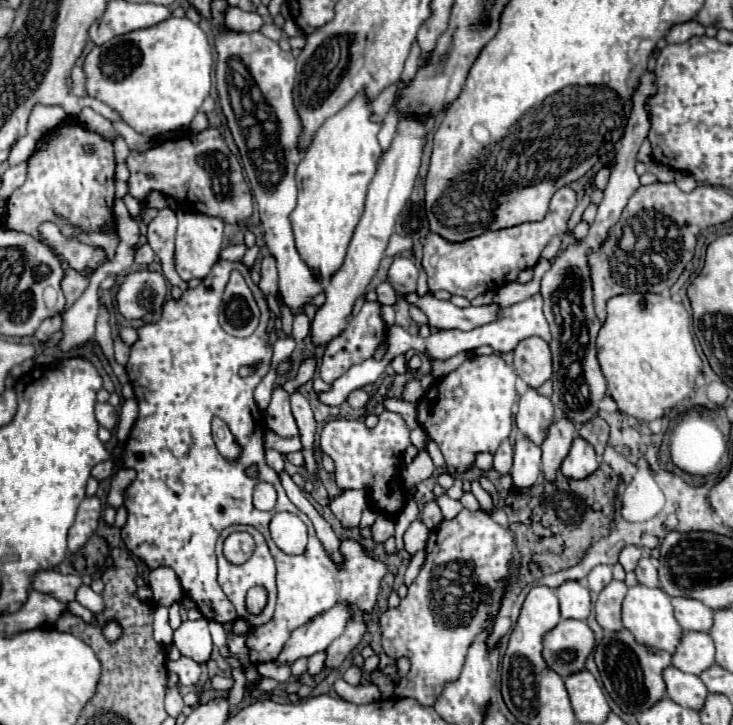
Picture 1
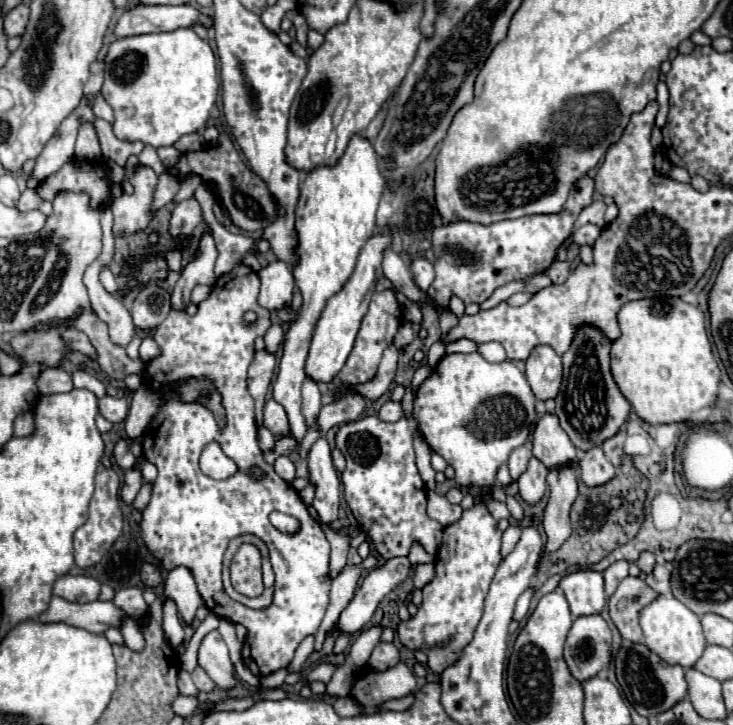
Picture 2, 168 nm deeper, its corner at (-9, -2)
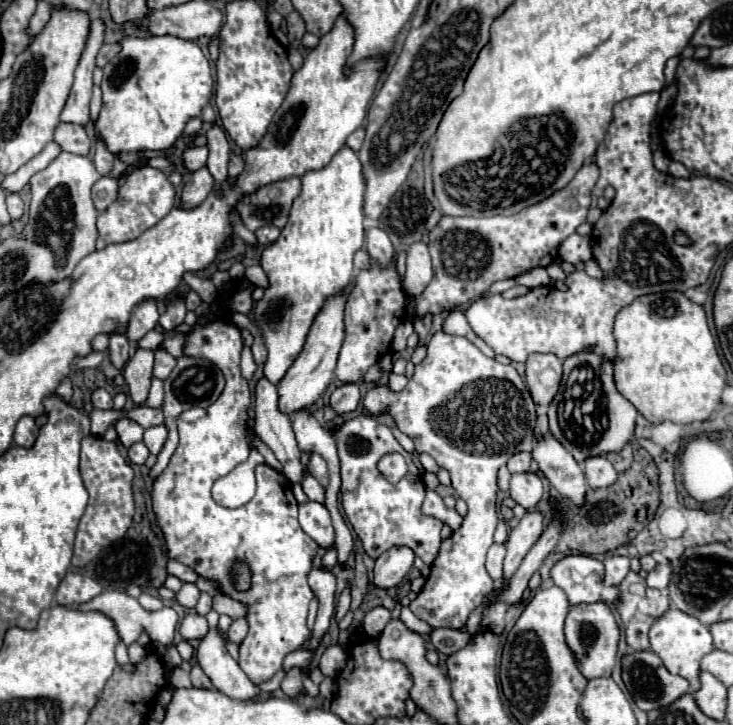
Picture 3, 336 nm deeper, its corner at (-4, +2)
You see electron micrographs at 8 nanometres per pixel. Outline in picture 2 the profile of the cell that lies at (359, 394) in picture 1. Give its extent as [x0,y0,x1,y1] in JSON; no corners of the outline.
[300,391,364,459]

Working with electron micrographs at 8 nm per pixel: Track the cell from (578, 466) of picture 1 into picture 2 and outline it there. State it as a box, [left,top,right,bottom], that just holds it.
[580,447,616,487]

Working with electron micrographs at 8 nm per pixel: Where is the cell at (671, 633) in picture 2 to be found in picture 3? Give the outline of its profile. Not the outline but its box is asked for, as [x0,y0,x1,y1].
[649,607,715,691]

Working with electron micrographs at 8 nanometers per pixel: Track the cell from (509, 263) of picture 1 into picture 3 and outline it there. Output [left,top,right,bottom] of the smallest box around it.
[413,163,599,317]

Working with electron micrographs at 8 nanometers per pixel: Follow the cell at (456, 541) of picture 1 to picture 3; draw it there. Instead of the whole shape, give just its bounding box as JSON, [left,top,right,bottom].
[363,331,537,629]

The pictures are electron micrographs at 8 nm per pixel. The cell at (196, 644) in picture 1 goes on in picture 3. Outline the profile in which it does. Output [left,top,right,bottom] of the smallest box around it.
[197,629,261,701]

